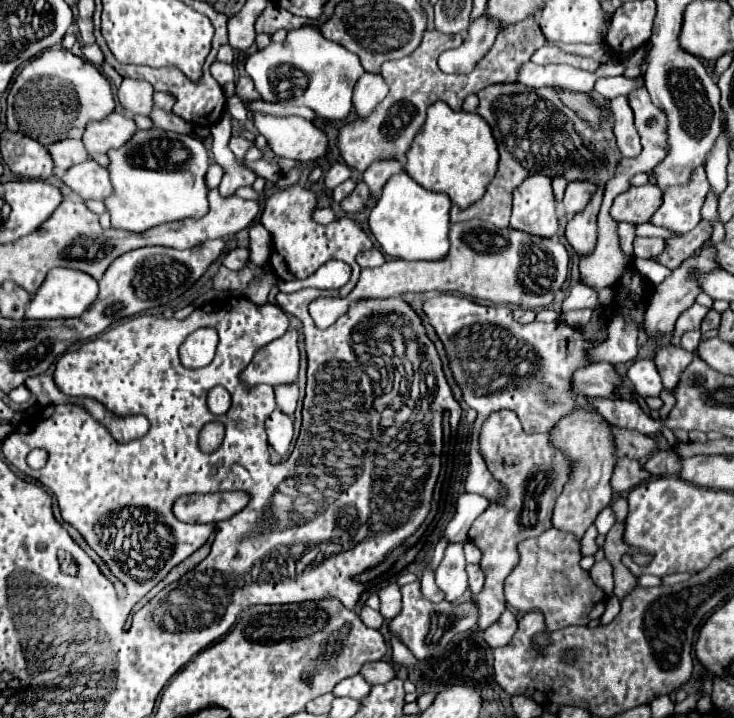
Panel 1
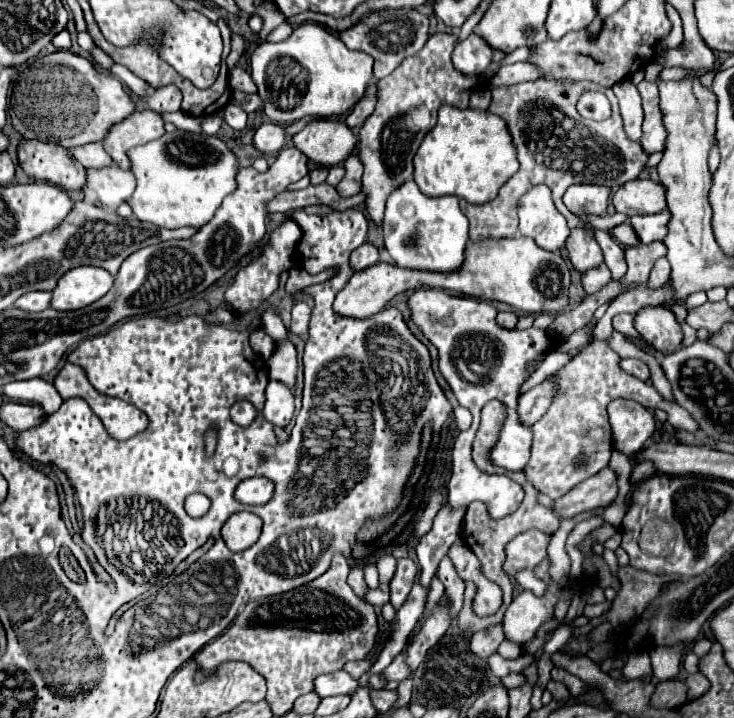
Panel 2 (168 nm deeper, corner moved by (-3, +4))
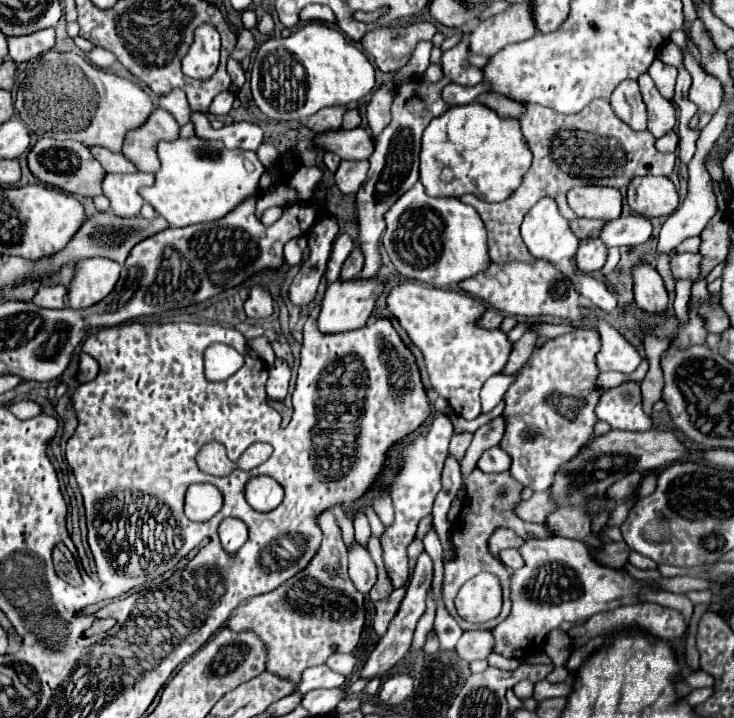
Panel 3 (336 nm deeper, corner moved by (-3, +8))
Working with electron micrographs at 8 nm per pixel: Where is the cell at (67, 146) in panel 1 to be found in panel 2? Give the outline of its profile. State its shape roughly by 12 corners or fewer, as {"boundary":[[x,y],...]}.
{"boundary":[[100,142],[72,148],[84,168],[112,164]]}

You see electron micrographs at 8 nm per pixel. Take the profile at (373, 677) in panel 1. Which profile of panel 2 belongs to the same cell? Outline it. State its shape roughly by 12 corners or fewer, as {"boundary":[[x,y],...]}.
{"boundary":[[372,660],[346,664],[346,672],[356,680],[372,668]]}

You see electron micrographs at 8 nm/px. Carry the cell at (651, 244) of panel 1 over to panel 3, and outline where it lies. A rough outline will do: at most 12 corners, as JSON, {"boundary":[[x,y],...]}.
{"boundary":[[588,218],[570,220],[572,232],[584,238],[598,238],[604,222]]}

